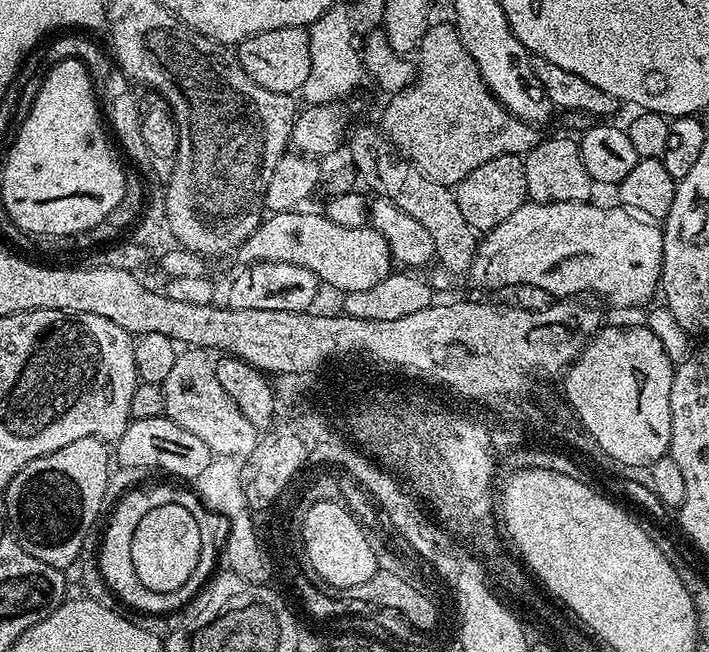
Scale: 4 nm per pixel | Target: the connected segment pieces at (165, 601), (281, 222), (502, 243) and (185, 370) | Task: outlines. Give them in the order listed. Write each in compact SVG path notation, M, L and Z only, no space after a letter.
M152 492L152 500L148 496L128 496L123 495L118 504L111 509L112 516L107 521L107 525L112 527L112 532L106 528L102 532L104 545L99 545L98 555L100 558L100 573L104 575L104 580L108 587L116 594L117 601L129 604L130 607L136 608L140 614L160 614L165 610L180 610L184 606L180 602L180 596L188 596L188 592L148 592L150 586L142 586L142 578L138 578L138 570L134 570L134 562L128 564L128 540L134 542L134 530L138 530L138 522L150 514L150 510L156 508L156 500L168 500L168 496L156 496Z
M293 210L291 212L273 212L262 220L258 230L242 242L242 246L234 253L234 260L240 266L249 264L293 264L302 266L306 270L313 271L319 283L332 288L337 288L340 294L349 292L361 292L370 290L370 286L378 286L382 278L386 278L393 271L394 261L392 251L386 242L386 238L377 228L365 226L351 228L350 226L338 226L338 222L330 222L327 214L320 216L316 212L304 212L305 210Z
M526 202L476 245L476 256L468 266L466 279L476 288L508 288L517 284L542 286L553 298L580 298L583 292L601 296L612 308L636 308L661 287L663 234L651 219L641 218L623 206L603 208L597 202Z
M184 350L177 355L174 367L164 383L164 397L166 398L165 416L169 416L182 430L190 430L190 434L198 434L202 442L212 453L246 452L252 446L253 433L256 425L250 422L238 410L234 398L222 390L222 382L218 382L216 365L210 359L209 353L204 350Z

